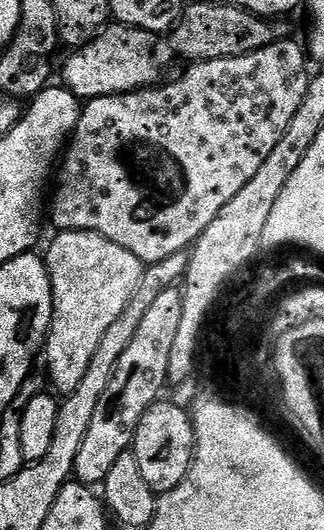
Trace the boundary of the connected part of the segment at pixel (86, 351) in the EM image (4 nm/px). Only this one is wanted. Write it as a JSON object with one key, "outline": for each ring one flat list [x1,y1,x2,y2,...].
{"outline":[[60,232,52,240,52,245,46,251,46,263,50,282,52,283,52,324,48,328,46,341,46,356,48,352,47,379,57,388,60,394,73,392,82,382,86,370,90,367,90,358,94,358,94,350,98,350,98,342,102,342,106,330,126,310,126,302,138,290,138,282,142,282,142,274,146,265,130,250,122,250,114,242,102,238,96,232]]}

